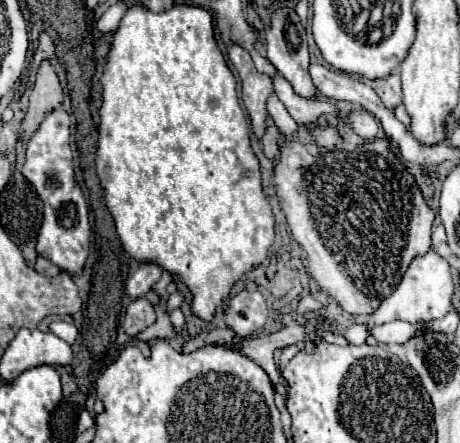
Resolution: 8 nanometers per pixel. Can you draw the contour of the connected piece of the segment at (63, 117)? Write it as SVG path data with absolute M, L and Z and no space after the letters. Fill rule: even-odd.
M55 109L45 117L39 131L27 143L27 161L23 175L37 189L43 201L43 223L37 237L37 253L47 257L71 275L79 275L89 255L89 211L83 191L79 189L73 173L73 155L69 147L69 115L63 109Z

